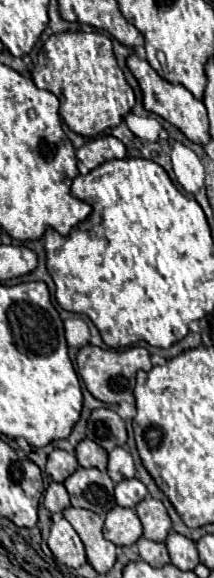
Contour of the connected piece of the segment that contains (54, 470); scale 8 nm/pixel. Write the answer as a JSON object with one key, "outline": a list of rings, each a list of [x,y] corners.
{"outline":[[[53,449],[47,457],[47,467],[45,467],[45,473],[57,481],[57,483],[63,483],[73,471],[77,471],[79,463],[75,459],[73,453],[69,451],[63,451],[63,449]]]}

